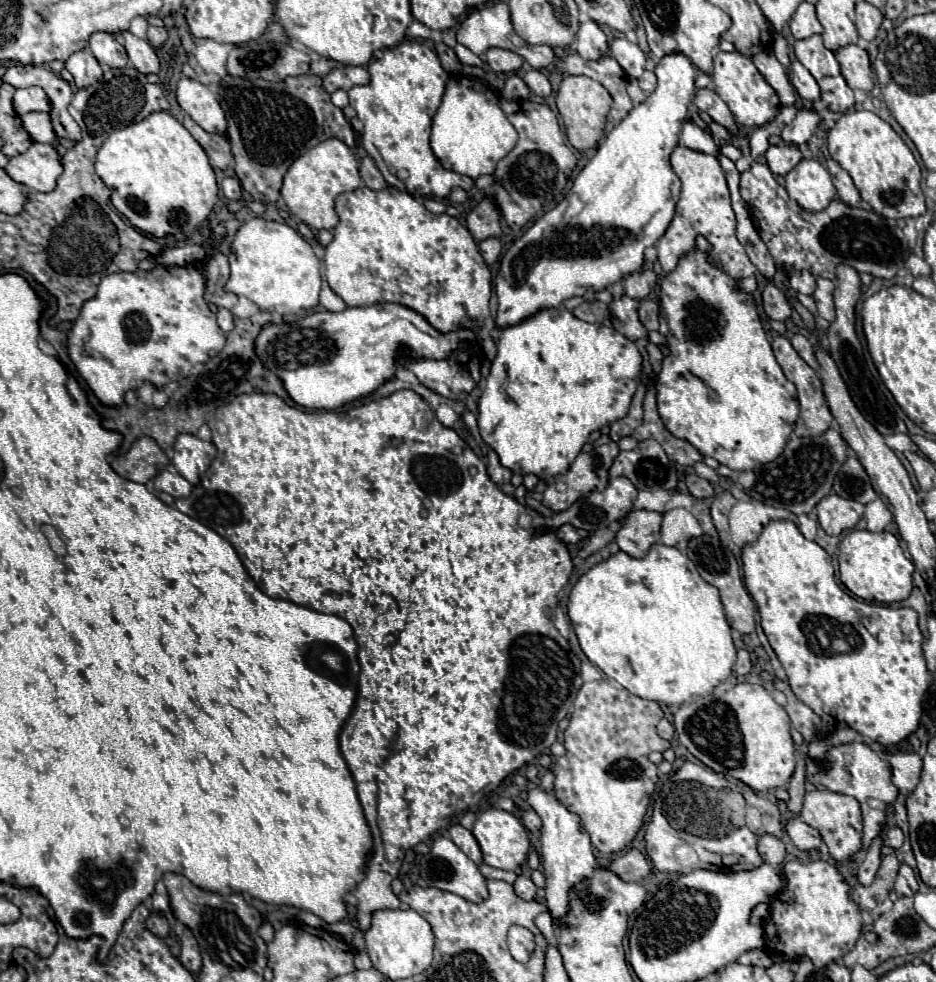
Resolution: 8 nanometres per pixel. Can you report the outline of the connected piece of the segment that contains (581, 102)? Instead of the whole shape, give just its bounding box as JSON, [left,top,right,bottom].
[556,76,612,150]

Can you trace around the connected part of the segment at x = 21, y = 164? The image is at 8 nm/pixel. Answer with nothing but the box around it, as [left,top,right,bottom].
[4,142,62,192]

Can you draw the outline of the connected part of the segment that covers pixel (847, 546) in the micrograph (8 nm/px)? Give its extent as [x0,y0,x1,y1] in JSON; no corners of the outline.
[840,530,914,602]

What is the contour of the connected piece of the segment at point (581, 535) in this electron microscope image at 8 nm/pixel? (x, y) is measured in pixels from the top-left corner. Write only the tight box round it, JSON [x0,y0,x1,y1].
[556,524,588,544]

